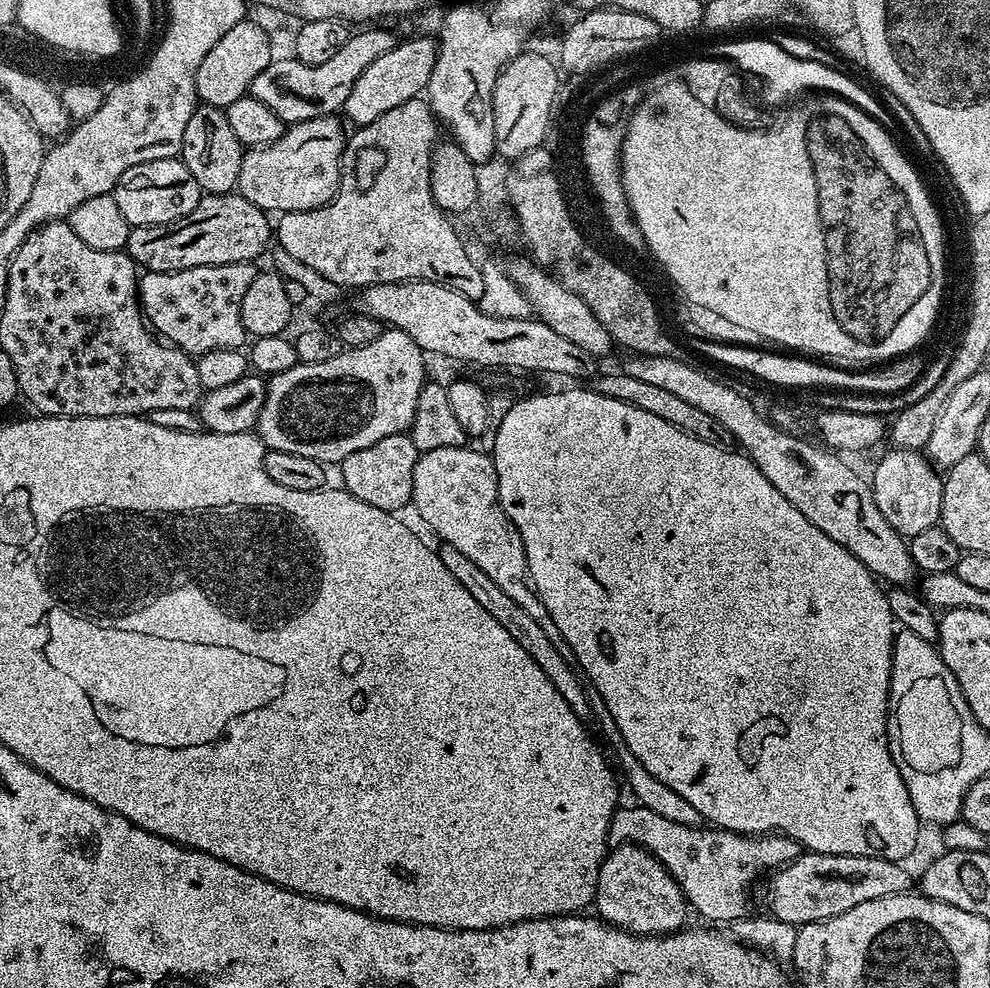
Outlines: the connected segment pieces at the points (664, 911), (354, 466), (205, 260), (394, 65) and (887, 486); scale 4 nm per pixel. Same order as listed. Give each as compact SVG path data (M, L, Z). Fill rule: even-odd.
M622 844L613 847L600 863L594 912L605 924L634 936L671 936L685 927L690 905L679 884L655 857L635 844Z
M411 435L382 438L382 442L374 442L374 446L366 446L366 450L354 450L354 454L339 461L338 469L340 468L340 476L344 479L342 487L354 498L370 506L378 506L378 510L399 513L399 508L409 507L412 498L417 455Z
M201 195L198 206L173 224L142 224L128 234L126 251L141 269L149 272L177 272L211 264L246 264L264 252L274 236L269 217L245 196Z
M416 36L413 40L397 43L386 54L374 58L358 74L358 82L350 90L342 112L353 120L353 125L363 126L372 124L374 118L386 114L386 110L394 110L394 106L402 106L402 102L417 99L427 89L428 79L434 70L438 44L428 36ZM433 40L433 41L432 41Z
M916 452L886 453L876 473L870 476L870 487L878 510L901 536L917 536L939 523L944 482L941 473L933 467L927 455L919 456Z

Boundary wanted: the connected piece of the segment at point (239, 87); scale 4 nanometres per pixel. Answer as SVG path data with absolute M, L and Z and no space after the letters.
M246 18L238 22L238 26L233 26L231 30L226 30L222 34L220 41L214 45L214 50L202 58L202 66L198 66L198 78L196 79L196 94L203 103L213 104L215 108L228 109L230 102L238 102L238 98L249 95L254 78L266 70L266 66L272 63L274 53L272 53L272 44L268 41L268 36L264 33L264 28L260 24L255 24L252 18Z

